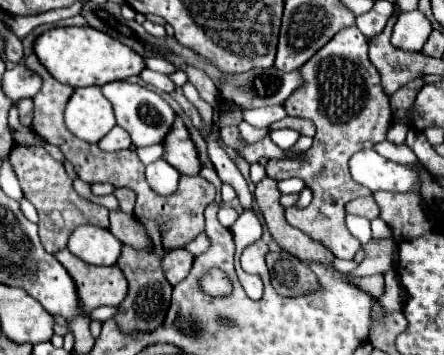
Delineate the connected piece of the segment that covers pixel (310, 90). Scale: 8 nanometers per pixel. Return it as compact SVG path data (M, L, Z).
M348 27L336 33L320 51L312 55L310 61L300 67L300 71L304 73L308 85L298 89L298 93L292 93L292 97L284 103L284 109L290 117L314 121L314 143L302 159L268 161L266 175L276 177L278 181L288 177L304 179L306 187L314 191L314 199L304 209L288 207L288 223L312 239L328 245L338 259L354 259L360 249L360 241L356 241L344 225L344 205L357 197L370 195L370 191L352 181L348 175L348 159L352 153L374 147L386 139L386 133L392 127L390 97L382 91L380 75L368 59L368 39L358 31L358 27Z

